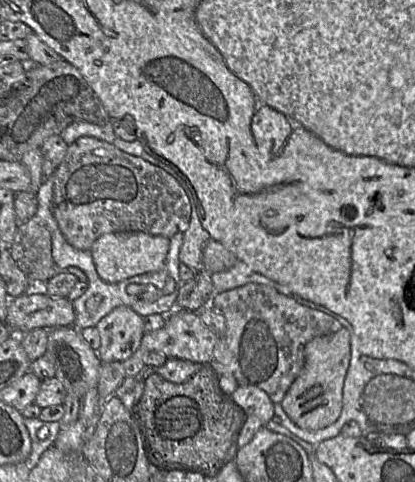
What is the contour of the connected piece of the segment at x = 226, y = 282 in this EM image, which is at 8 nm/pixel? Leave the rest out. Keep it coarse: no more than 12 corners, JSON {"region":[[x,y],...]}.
{"region":[[241,261],[212,273],[214,296],[247,283],[271,286],[311,309],[339,321],[338,314],[301,298],[286,286],[255,272]]}

